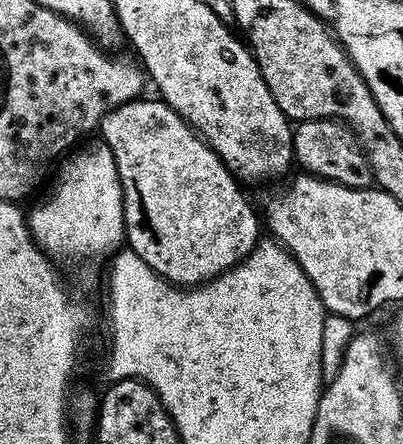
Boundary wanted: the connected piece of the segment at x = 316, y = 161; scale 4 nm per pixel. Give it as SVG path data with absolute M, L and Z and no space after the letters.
M302 120L292 130L292 154L303 171L347 188L373 187L370 162L355 132L339 120Z

